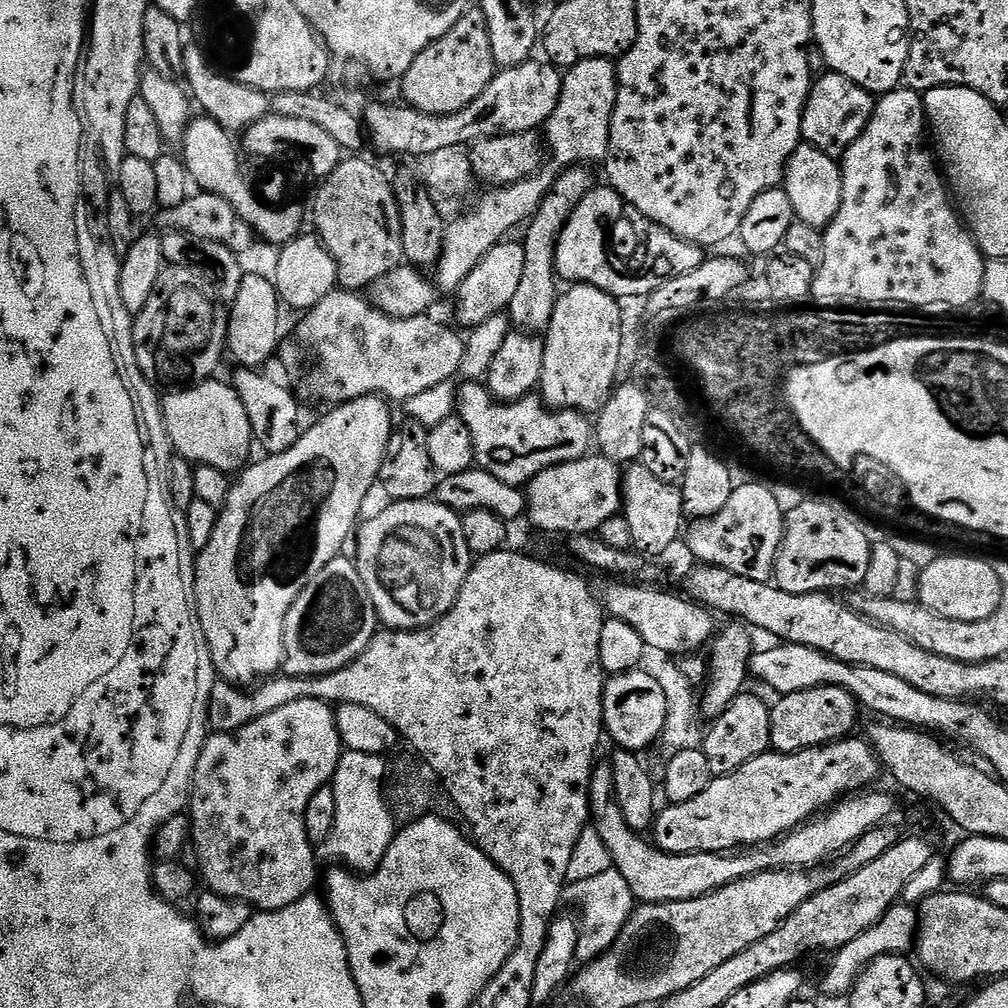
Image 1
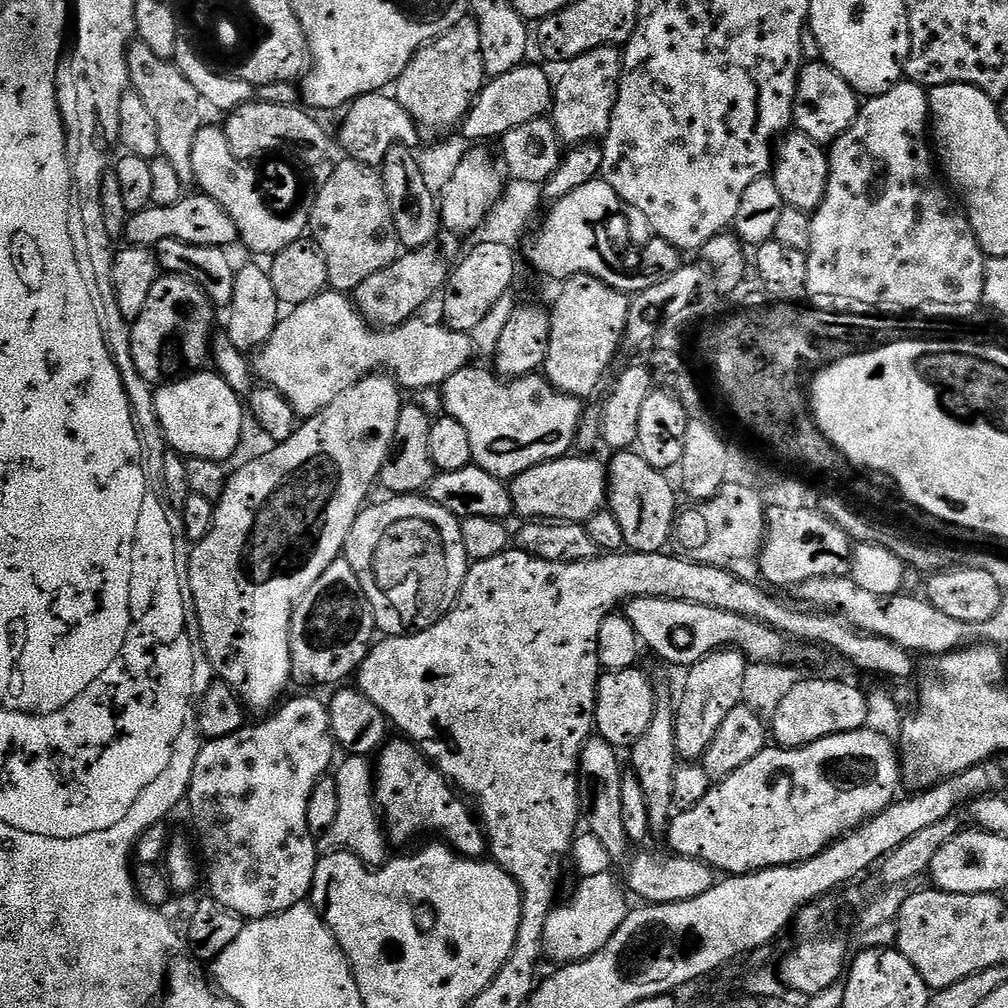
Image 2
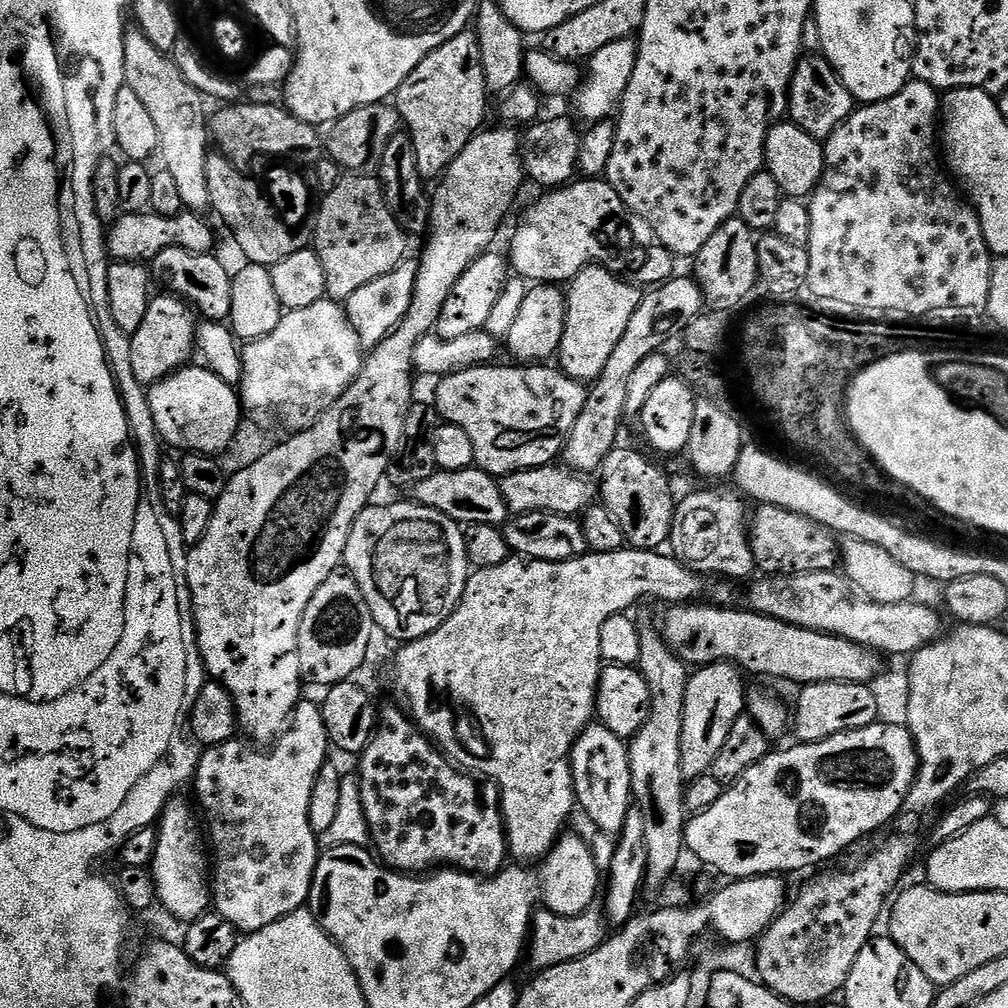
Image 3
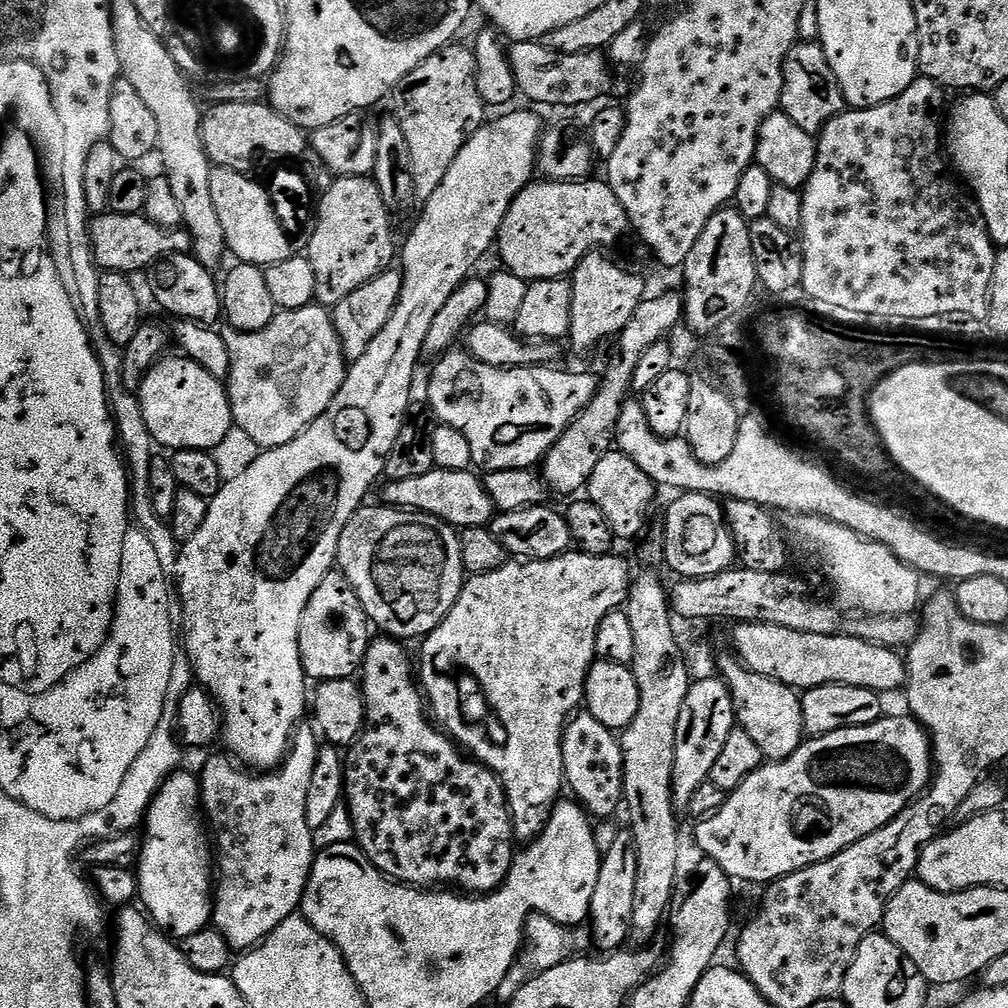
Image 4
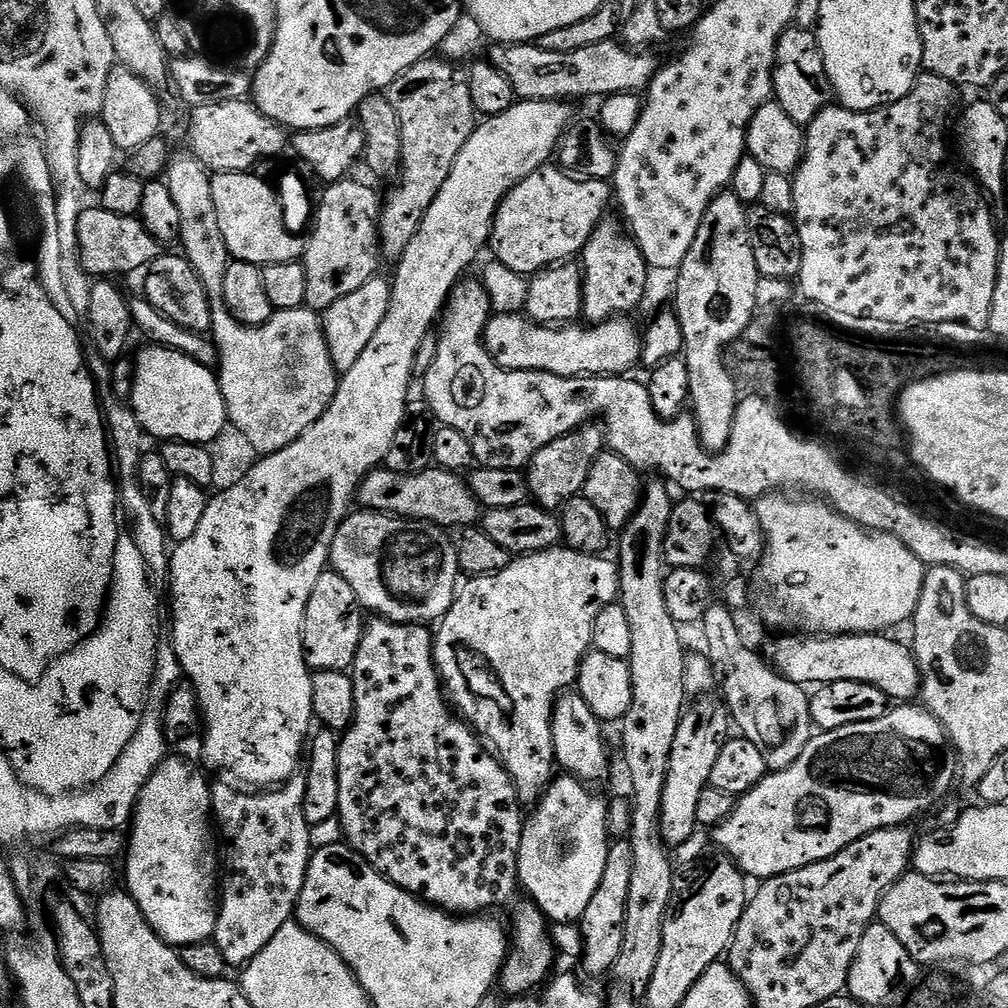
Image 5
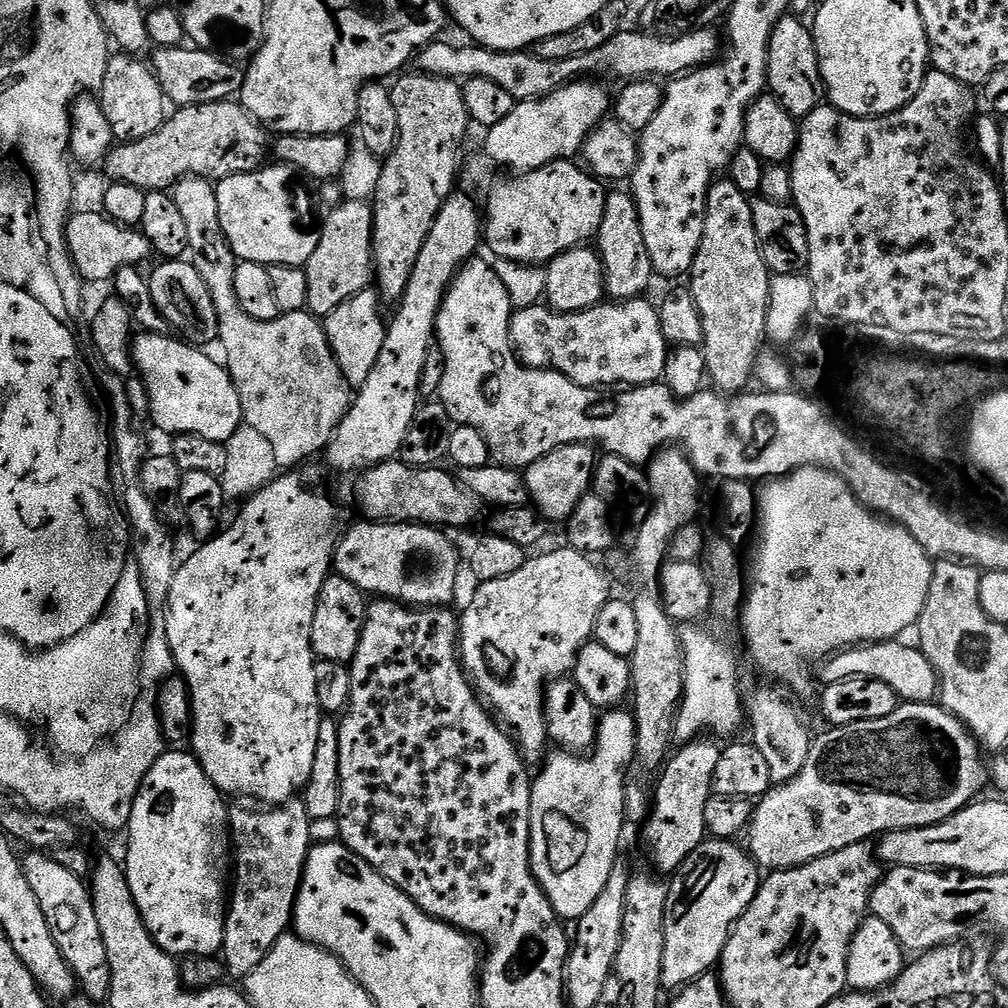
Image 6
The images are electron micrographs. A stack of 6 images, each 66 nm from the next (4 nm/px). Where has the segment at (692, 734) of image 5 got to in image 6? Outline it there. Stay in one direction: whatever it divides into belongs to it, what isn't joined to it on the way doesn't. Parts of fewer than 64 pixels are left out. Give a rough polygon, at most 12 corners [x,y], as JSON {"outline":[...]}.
{"outline":[[721,745],[667,757],[642,824],[657,873],[675,872],[706,839]]}

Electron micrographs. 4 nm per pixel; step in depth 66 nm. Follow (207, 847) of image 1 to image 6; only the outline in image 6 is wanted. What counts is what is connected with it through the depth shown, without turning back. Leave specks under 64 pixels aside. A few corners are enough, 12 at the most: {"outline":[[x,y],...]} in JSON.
{"outline":[[303,799],[228,814],[229,977],[289,931],[313,845]]}

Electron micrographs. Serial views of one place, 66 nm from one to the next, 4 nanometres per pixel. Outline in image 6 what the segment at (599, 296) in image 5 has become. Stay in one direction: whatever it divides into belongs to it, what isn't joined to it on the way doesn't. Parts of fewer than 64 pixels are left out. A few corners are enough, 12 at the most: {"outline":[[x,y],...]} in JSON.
{"outline":[[631,191],[608,192],[594,237],[605,293],[635,300],[654,277]]}

